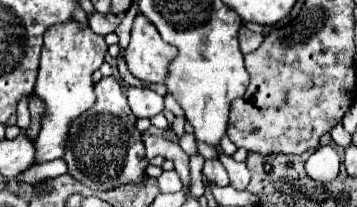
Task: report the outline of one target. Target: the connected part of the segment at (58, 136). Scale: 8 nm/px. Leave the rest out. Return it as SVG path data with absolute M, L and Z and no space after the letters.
M78 21L54 25L44 33L38 79L34 85L34 95L42 101L44 113L40 117L38 137L34 139L34 163L64 157L72 121L96 103L92 73L104 63L106 49L108 45L104 43L104 37L96 35L88 25L80 25Z

